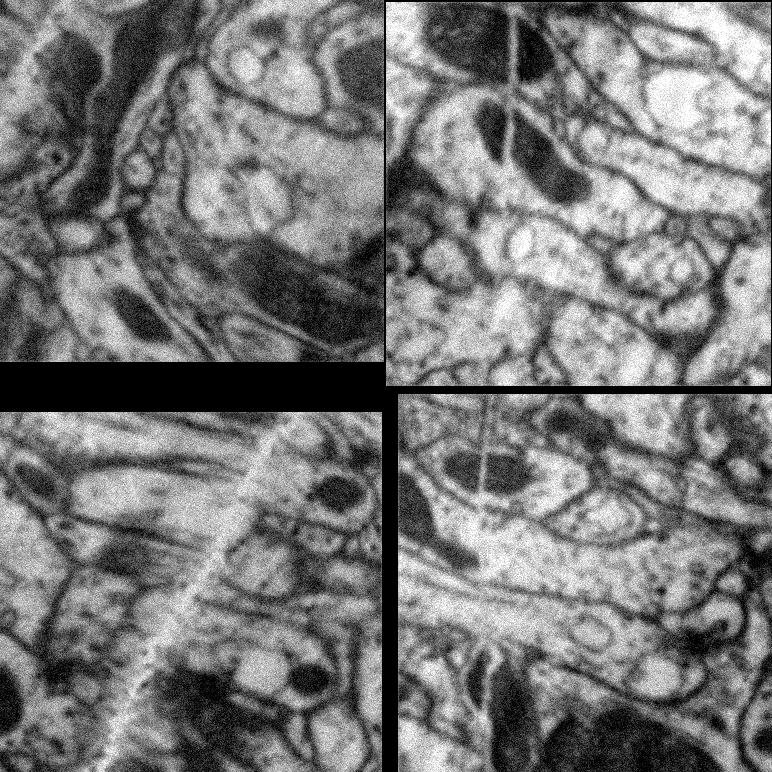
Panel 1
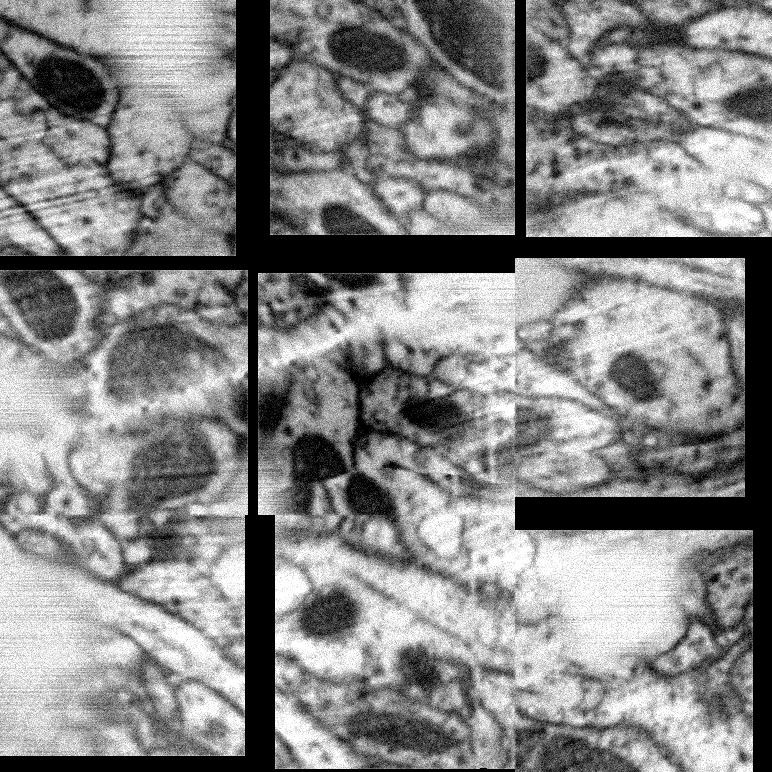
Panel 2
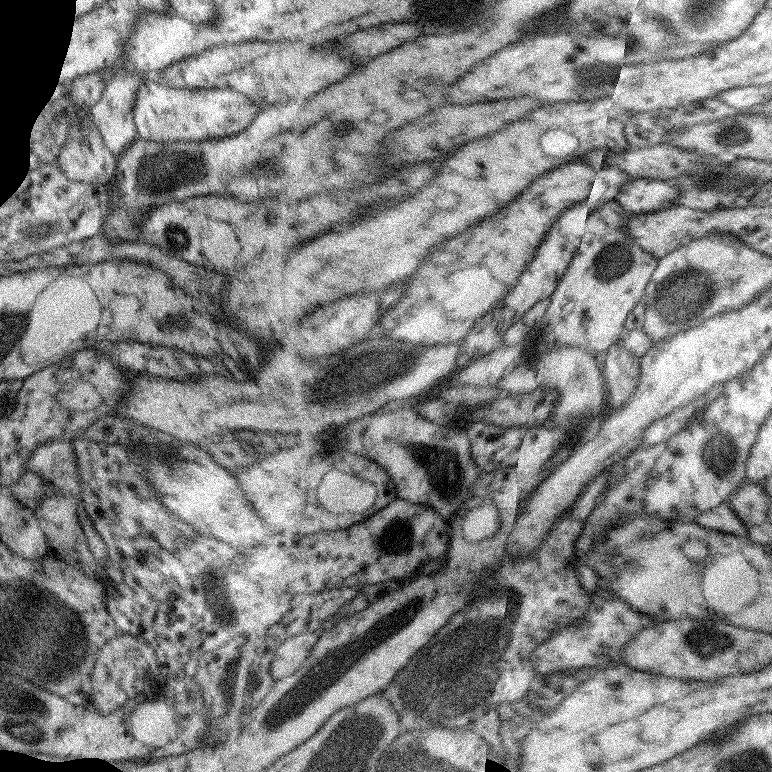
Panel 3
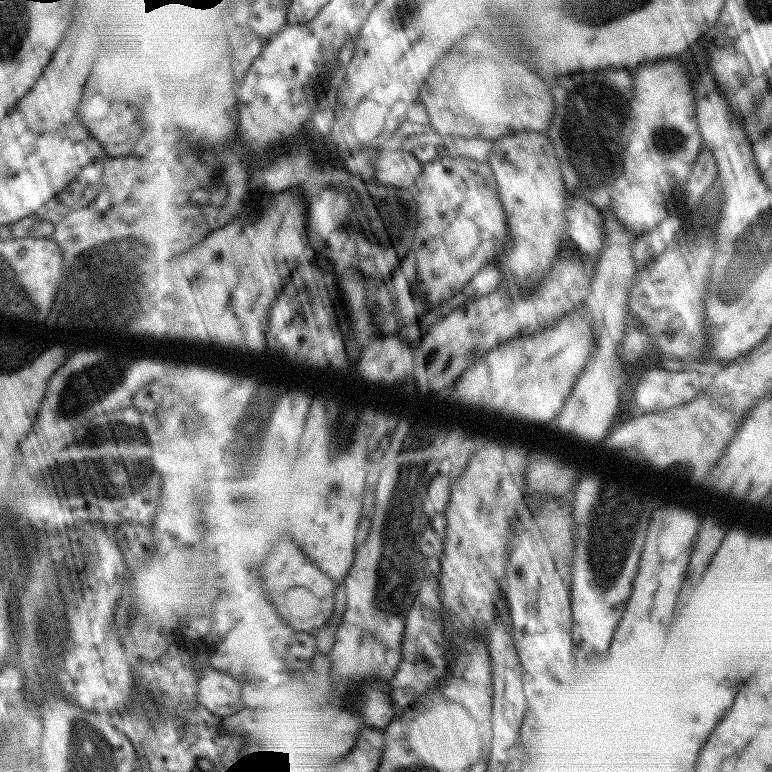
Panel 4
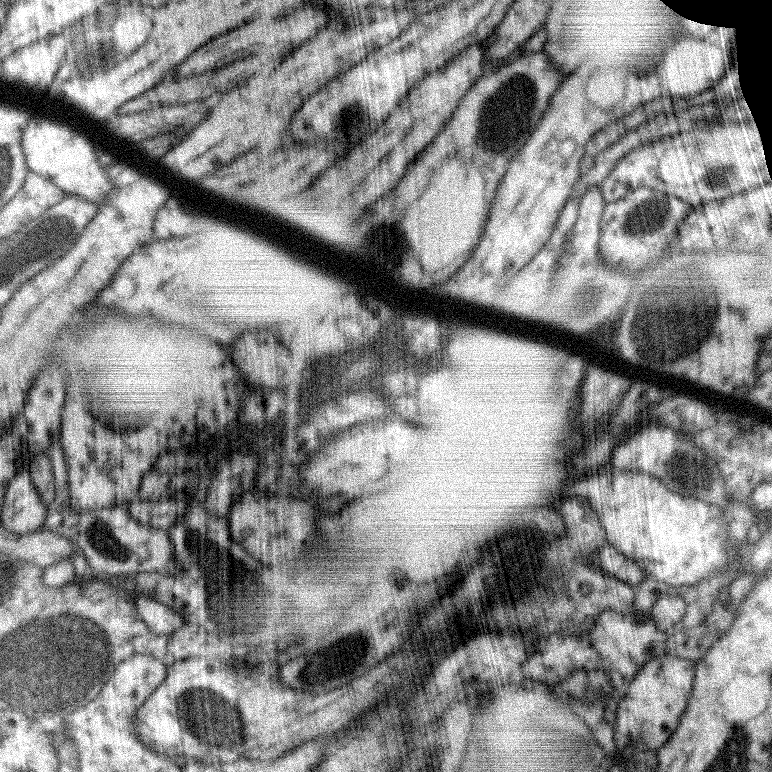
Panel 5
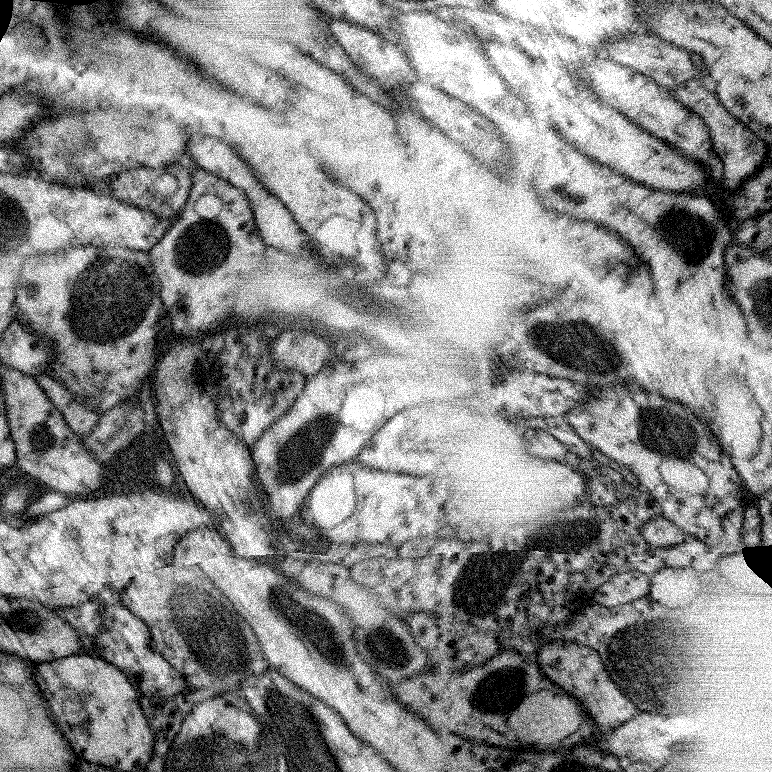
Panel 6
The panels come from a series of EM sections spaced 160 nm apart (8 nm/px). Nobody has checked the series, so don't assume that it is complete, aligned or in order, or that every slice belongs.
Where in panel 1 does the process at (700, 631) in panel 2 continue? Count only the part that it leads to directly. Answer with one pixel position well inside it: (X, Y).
(608, 753)

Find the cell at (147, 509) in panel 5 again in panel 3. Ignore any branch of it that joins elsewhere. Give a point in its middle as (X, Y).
(57, 463)

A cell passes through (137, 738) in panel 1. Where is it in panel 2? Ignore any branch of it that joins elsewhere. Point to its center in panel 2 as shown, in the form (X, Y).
(215, 305)

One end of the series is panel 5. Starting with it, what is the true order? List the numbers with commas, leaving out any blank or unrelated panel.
5, 6, 3, 4, 1, 2

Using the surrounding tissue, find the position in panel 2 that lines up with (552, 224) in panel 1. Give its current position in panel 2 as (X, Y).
(581, 198)

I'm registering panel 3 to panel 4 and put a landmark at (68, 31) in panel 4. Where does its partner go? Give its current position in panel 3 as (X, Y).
(751, 706)

